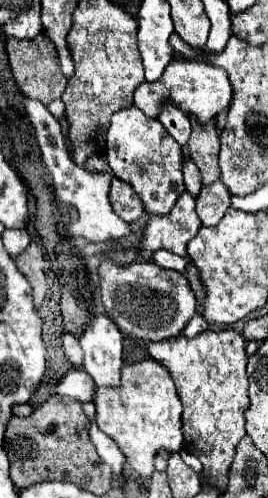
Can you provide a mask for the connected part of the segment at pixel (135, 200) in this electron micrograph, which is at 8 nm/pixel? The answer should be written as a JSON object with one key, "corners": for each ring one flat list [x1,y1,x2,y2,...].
{"corners":[[112,175,110,203,116,215,126,223,136,223,144,217,144,205,140,203,140,197,132,191,132,187,128,187,128,183,116,179,114,175]]}

